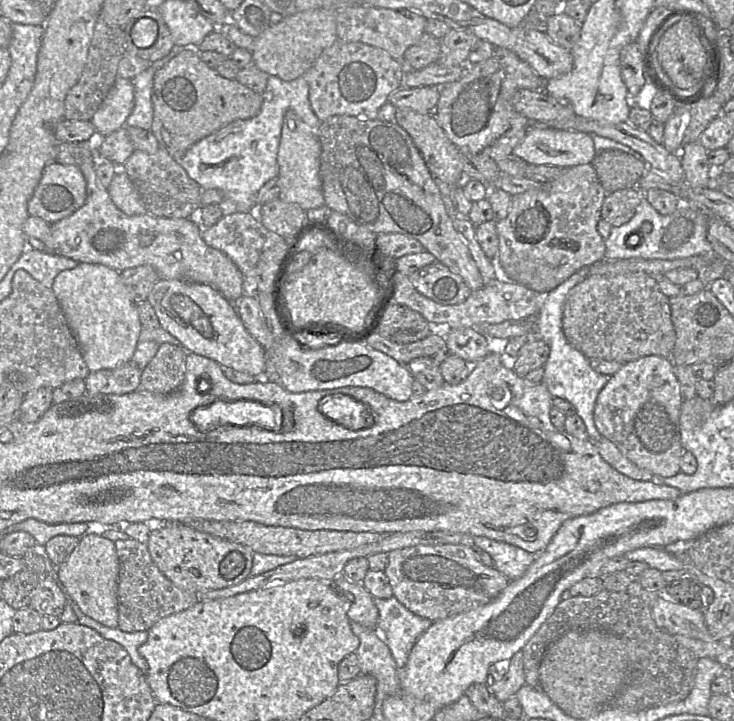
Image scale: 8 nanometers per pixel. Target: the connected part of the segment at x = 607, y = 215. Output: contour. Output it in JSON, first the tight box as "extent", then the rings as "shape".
{"extent":[601,186,644,227],"shape":[[[636,186],[607,194],[602,204],[601,218],[613,227],[621,226],[635,215],[636,208],[644,197],[644,192]]]}

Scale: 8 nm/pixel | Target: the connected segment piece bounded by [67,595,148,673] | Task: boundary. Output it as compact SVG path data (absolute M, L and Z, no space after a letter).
M68 597L68 603L72 606L77 618L78 623L81 625L88 626L104 638L113 640L119 643L124 649L128 652L132 662L143 672L147 672L147 662L139 654L138 648L144 644L148 639L148 631L137 631L137 632L124 632L117 628L110 628L105 625L102 625L98 621L90 618L85 615L79 606L72 599Z

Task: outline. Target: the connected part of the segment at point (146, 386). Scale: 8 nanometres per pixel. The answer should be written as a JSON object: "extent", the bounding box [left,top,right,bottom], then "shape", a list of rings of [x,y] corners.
{"extent":[139,344,187,395],"shape":[[[160,344],[153,359],[141,372],[139,390],[162,395],[176,391],[185,377],[187,353],[183,347]]]}

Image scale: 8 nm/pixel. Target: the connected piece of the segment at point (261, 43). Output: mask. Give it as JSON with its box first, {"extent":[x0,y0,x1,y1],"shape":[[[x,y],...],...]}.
{"extent":[253,9,338,81],"shape":[[[316,9],[284,17],[254,38],[253,64],[284,81],[302,77],[316,59],[338,40],[336,10]]]}

